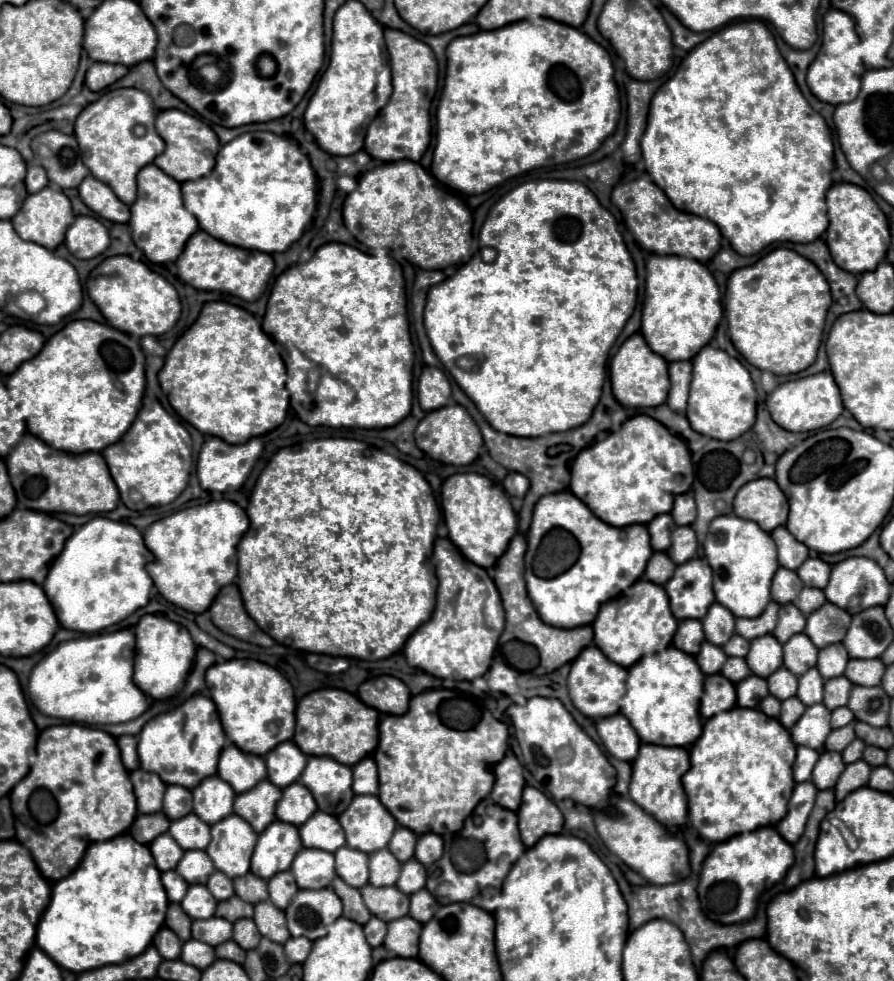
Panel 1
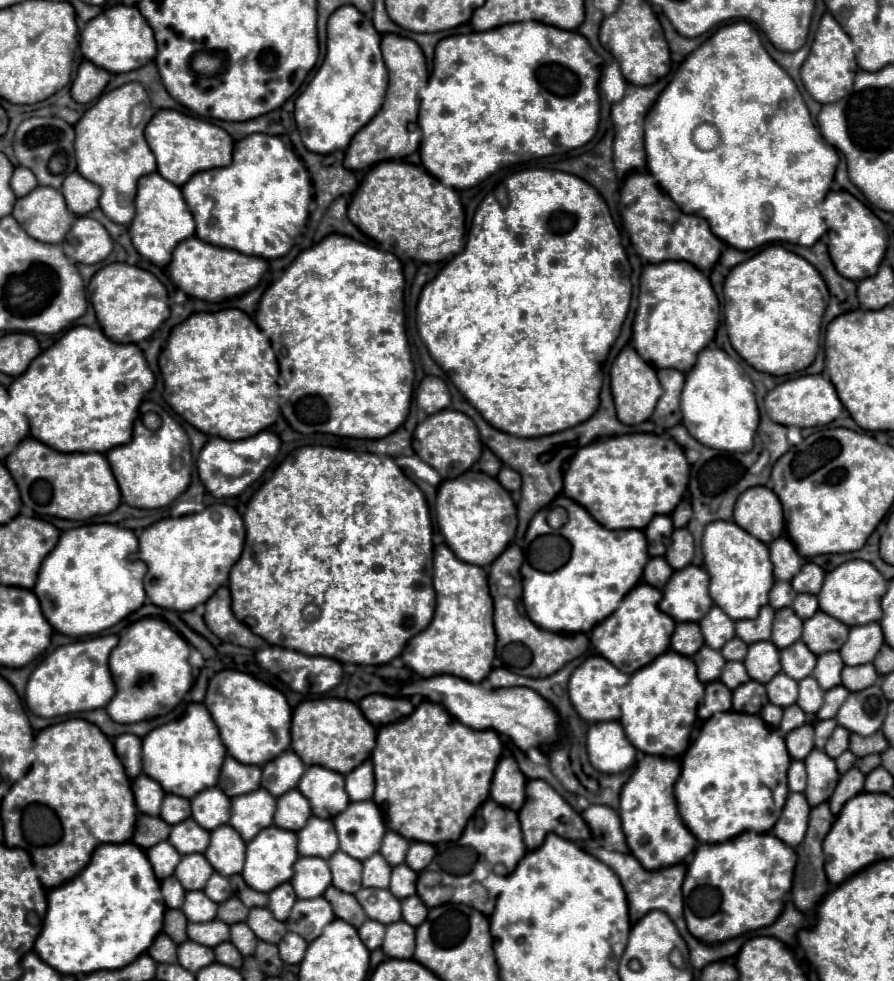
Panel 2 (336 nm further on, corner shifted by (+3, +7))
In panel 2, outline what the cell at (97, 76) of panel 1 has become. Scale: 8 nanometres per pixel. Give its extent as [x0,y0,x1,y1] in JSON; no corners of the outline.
[71,61,109,103]

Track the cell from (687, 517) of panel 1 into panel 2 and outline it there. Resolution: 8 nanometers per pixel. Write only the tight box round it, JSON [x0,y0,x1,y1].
[671,501,691,529]

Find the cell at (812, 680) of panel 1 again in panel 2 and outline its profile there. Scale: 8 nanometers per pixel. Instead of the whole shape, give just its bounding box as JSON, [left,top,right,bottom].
[797,677,823,715]

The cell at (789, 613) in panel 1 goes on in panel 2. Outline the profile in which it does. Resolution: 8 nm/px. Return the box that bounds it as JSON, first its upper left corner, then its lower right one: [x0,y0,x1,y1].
[771,607,803,649]

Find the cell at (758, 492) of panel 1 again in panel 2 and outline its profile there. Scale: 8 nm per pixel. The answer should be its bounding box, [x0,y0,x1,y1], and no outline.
[733,487,785,543]

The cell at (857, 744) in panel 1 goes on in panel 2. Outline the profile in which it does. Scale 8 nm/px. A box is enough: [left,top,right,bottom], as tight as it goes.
[835,751,857,775]

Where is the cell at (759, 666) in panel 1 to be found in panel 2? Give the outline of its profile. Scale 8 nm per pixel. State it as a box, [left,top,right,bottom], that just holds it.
[743,641,781,685]

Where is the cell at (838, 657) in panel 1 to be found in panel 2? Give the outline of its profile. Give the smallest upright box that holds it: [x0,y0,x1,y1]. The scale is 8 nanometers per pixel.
[813,651,843,691]

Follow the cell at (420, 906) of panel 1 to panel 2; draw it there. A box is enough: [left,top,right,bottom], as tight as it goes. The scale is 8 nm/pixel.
[401,895,427,927]

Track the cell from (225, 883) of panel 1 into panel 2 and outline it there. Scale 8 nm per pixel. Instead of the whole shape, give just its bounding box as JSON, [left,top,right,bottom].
[205,873,231,903]

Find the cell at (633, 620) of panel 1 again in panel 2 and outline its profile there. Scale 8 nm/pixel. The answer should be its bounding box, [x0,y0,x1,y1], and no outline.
[589,583,675,675]

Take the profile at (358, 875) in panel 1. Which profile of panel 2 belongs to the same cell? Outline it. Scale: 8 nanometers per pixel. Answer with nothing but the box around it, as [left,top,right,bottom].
[327,851,361,893]

